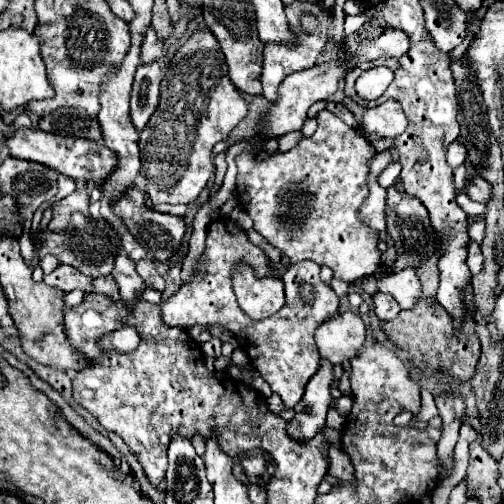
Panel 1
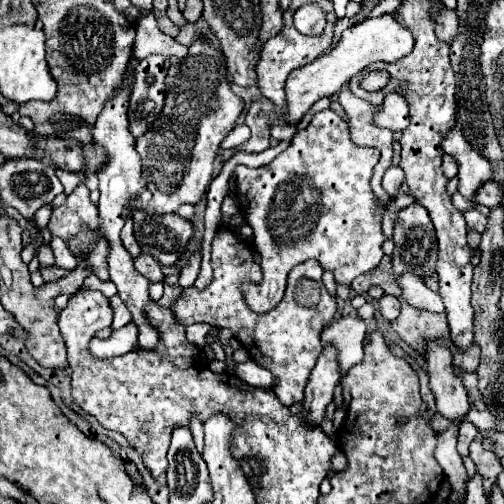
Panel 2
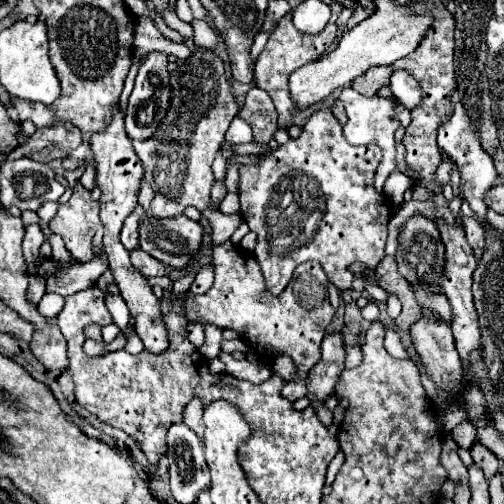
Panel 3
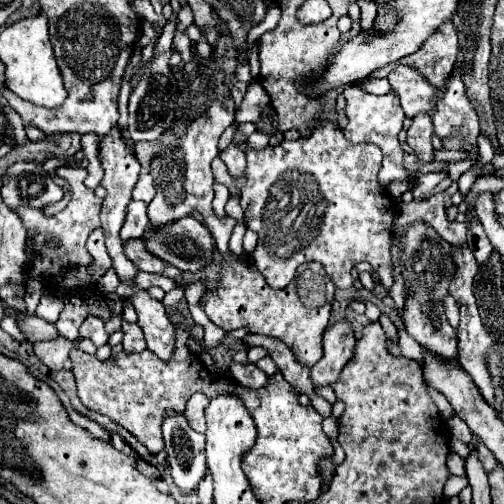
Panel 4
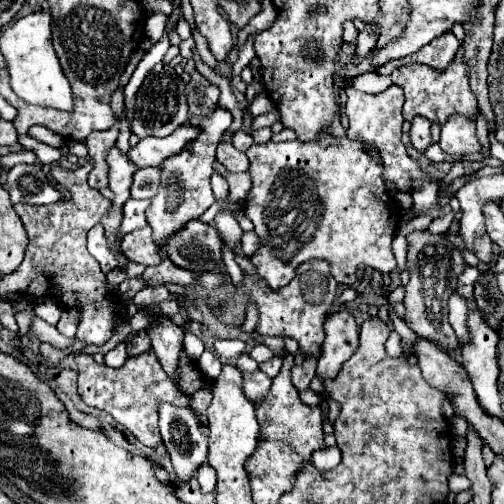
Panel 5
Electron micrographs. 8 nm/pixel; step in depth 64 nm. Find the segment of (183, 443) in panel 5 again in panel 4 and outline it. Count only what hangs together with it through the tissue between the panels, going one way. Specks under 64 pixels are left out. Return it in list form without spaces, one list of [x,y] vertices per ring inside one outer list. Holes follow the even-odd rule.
[[[168,412],[162,420],[162,434],[172,478],[182,492],[190,492],[206,474],[206,436],[192,430],[184,412]]]

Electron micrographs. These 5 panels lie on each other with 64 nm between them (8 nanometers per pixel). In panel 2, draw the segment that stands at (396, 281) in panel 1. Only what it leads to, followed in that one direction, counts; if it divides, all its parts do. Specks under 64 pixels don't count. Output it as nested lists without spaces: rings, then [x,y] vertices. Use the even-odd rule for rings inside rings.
[[[404,272],[398,276],[398,284],[402,286],[402,296],[408,304],[416,308],[424,308],[428,312],[438,312],[438,314],[446,312],[444,302],[440,300],[440,294],[426,288],[426,284],[418,276]]]

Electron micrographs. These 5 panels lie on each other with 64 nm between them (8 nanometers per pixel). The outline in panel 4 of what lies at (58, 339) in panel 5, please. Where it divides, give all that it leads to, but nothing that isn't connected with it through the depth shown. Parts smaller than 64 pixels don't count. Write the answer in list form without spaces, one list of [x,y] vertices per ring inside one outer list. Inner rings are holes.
[[[18,314],[18,326],[20,326],[20,330],[26,334],[26,338],[30,342],[56,340],[56,338],[60,338],[60,334],[56,332],[56,326],[54,324],[48,324],[46,320],[42,320],[38,316],[24,318],[22,314]]]

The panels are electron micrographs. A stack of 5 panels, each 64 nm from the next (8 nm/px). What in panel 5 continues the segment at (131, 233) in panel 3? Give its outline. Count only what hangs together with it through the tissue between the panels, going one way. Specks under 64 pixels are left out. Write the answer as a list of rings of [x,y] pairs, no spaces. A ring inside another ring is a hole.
[[[128,198],[122,212],[124,212],[124,218],[122,218],[122,234],[128,234],[132,230],[138,230],[138,228],[144,228],[146,226],[146,208],[150,206],[150,200],[136,200],[136,198]]]

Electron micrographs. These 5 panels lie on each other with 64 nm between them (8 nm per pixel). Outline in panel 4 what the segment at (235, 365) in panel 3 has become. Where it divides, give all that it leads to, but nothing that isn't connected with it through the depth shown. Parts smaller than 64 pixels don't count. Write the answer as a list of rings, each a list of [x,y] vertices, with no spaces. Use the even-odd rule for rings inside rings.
[[[234,362],[230,365],[229,370],[234,380],[248,388],[248,390],[256,390],[256,388],[264,388],[264,384],[268,382],[268,376],[256,368],[256,364],[248,364],[248,366],[240,366],[240,363]]]

